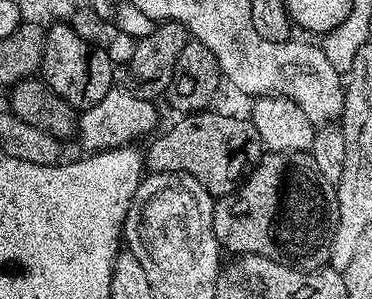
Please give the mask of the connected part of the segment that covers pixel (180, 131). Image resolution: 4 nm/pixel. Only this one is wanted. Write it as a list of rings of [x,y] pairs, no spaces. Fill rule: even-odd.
[[[200,111],[180,116],[179,122],[169,126],[160,137],[152,136],[151,146],[145,149],[145,165],[153,173],[188,173],[199,180],[205,191],[218,199],[229,196],[242,185],[244,177],[263,157],[265,146],[261,135],[257,135],[257,127],[253,127],[253,123],[246,116],[230,117],[227,113],[211,112]]]

